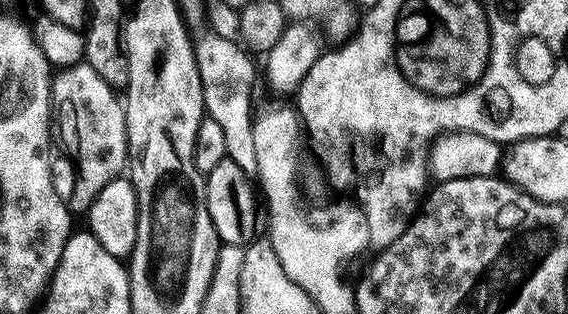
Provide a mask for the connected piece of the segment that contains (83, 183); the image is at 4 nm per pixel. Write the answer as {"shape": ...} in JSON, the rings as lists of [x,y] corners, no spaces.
{"shape":[[[77,63],[59,68],[50,83],[50,96],[55,110],[64,112],[56,117],[56,125],[68,129],[72,127],[76,141],[72,142],[66,153],[74,160],[78,178],[68,193],[71,214],[85,214],[90,205],[104,191],[112,179],[123,176],[128,165],[128,146],[126,144],[126,110],[116,94],[115,86],[108,84],[92,66]]]}

